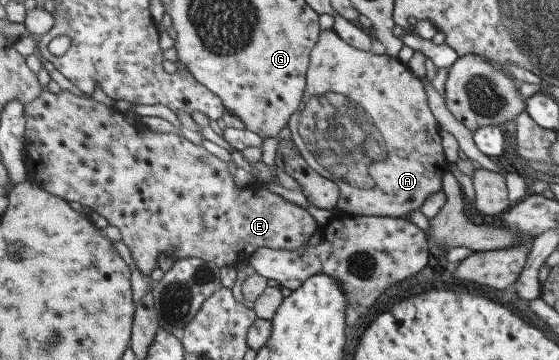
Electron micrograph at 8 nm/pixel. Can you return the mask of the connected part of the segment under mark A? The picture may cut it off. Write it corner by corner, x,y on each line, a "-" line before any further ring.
323,30
320,33
318,42
312,49
310,64
306,71
306,86
303,94
303,101
299,108
290,115
288,127
292,133
292,140
300,151
302,158
319,175
338,183
340,196
335,207
357,215
389,216
407,219
408,213
420,210
421,203
432,193
442,189
442,177
448,171
448,161
442,148
442,139
437,120
429,109
427,94
423,88
420,78
414,76
408,66
398,58
392,58
387,54
374,54
371,51
363,51
343,41
334,30

